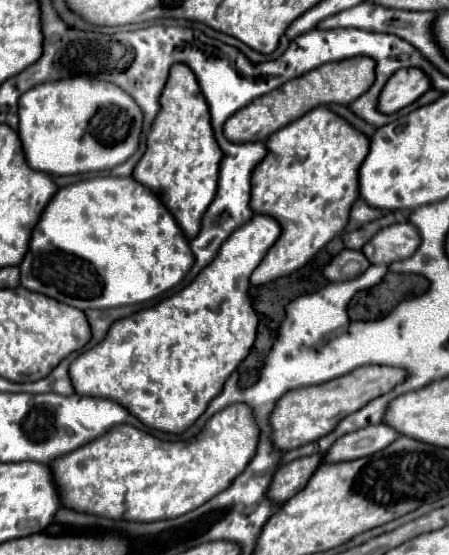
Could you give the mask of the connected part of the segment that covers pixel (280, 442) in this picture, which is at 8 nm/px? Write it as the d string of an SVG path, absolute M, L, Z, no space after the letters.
M366 365L358 367L352 373L346 373L344 377L336 377L332 381L326 381L322 385L292 389L284 393L270 415L272 425L272 445L276 451L292 451L296 447L302 447L306 443L312 443L324 435L328 435L340 419L346 415L358 411L368 401L388 393L392 387L402 383L406 373L402 369L394 367L380 367L380 365Z

